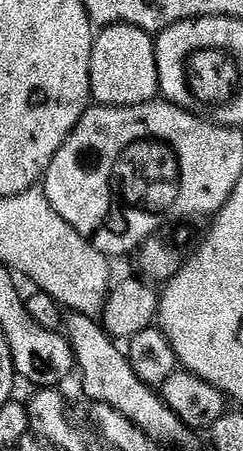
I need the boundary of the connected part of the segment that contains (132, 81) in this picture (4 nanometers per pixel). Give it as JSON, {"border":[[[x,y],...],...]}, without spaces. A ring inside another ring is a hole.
{"border":[[[115,23],[112,27],[104,27],[95,36],[93,53],[91,54],[91,98],[96,104],[104,107],[136,107],[142,103],[154,103],[160,94],[159,74],[157,73],[157,57],[155,56],[155,39],[148,32],[137,29],[133,25]]]}

